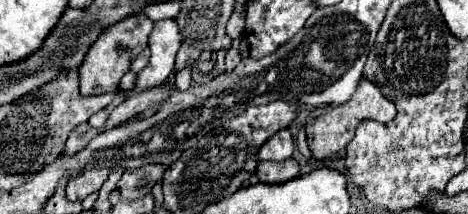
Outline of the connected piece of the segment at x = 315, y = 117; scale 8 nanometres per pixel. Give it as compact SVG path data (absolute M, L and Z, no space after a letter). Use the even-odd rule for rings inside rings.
M362 78L360 84L358 84L358 90L354 92L354 96L344 102L344 104L328 104L328 106L322 106L322 108L314 108L306 120L306 136L308 136L308 146L312 150L312 156L316 160L322 160L322 158L328 158L330 154L336 154L340 152L352 138L354 138L354 130L358 126L360 120L366 120L366 118L372 118L372 120L378 120L378 122L388 122L396 116L396 108L394 104L382 96L378 85L372 84L370 80Z

